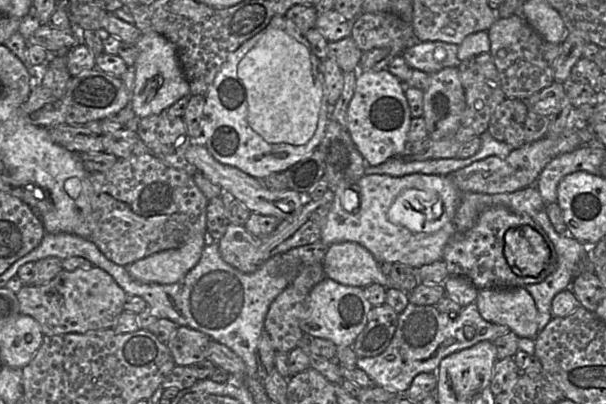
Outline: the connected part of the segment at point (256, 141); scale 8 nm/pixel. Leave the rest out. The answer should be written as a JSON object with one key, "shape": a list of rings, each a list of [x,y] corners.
{"shape":[[[274,16],[266,28],[280,29],[304,45],[310,51],[310,59],[314,67],[314,73],[322,84],[322,100],[316,131],[312,138],[304,145],[291,145],[288,143],[268,143],[248,123],[248,103],[246,89],[237,74],[239,62],[246,53],[259,41],[262,32],[257,33],[234,52],[230,53],[223,63],[215,79],[205,96],[205,105],[201,119],[202,136],[205,146],[210,154],[220,163],[230,165],[257,178],[263,179],[272,173],[284,172],[291,166],[306,159],[319,148],[326,132],[326,126],[330,120],[328,90],[324,74],[321,71],[321,60],[311,51],[307,39],[301,35],[296,25],[285,16]]]}

